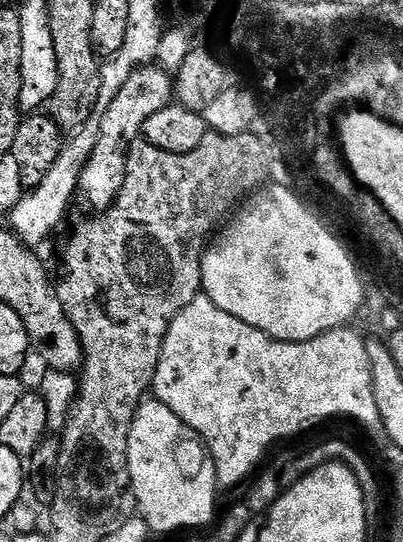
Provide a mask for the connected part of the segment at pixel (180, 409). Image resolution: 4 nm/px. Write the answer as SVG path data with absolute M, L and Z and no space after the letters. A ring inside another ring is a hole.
M199 296L175 316L165 337L151 390L156 401L167 404L204 442L215 464L218 487L237 486L260 464L272 442L299 433L308 422L346 414L358 418L371 433L385 434L372 390L365 343L366 339L360 338L353 328L328 330L306 342L280 342L259 328L251 328L251 324L243 324L231 312L223 312L210 298Z

